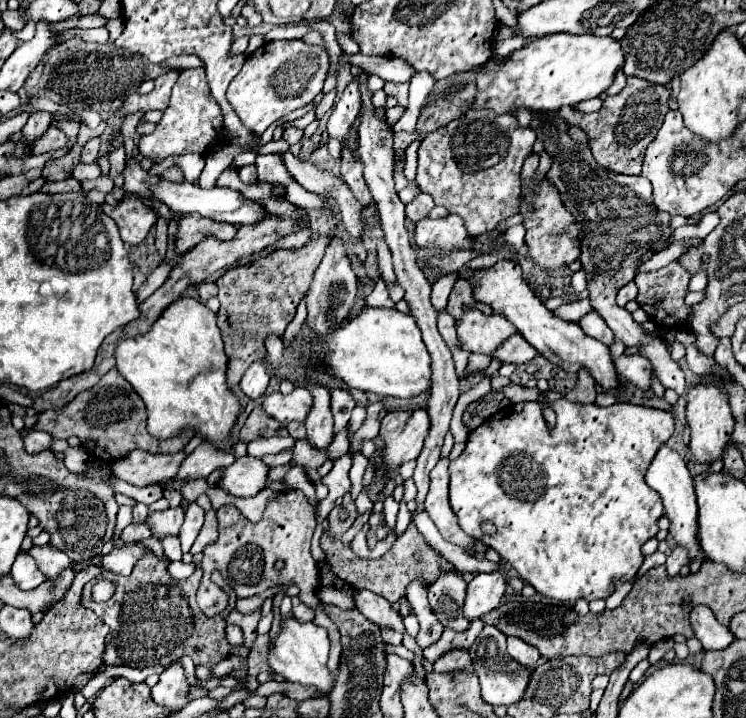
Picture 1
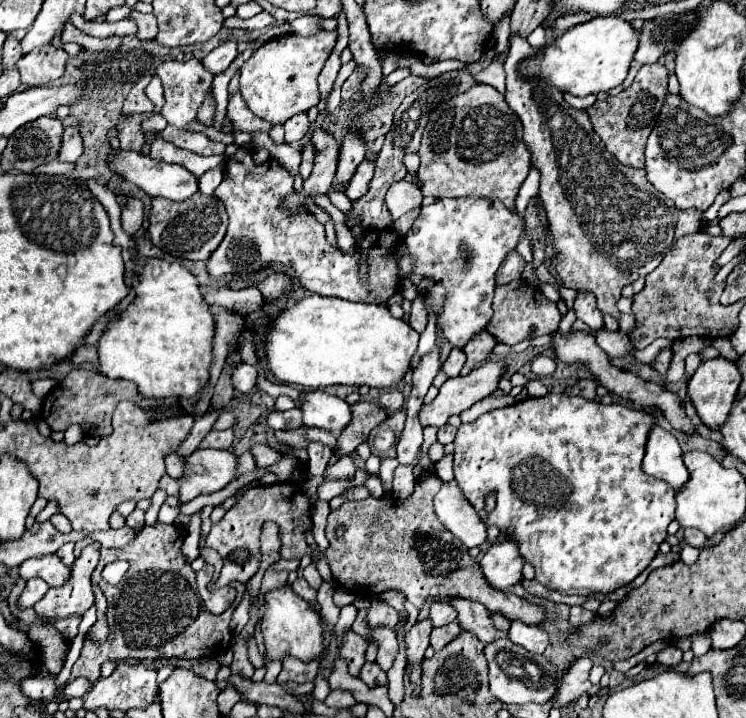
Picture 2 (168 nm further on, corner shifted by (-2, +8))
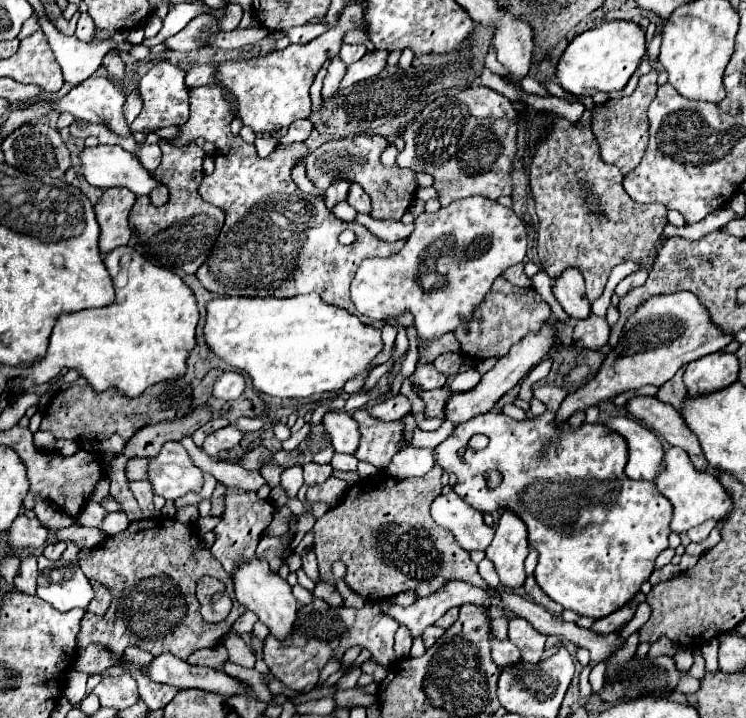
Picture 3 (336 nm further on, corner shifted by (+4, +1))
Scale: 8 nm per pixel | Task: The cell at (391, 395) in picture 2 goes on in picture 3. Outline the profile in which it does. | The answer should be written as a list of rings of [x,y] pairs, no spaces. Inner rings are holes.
[[[414,387],[414,393],[426,403],[426,417],[444,417],[444,405],[446,399],[450,397],[450,389],[434,389],[434,391],[418,391]]]

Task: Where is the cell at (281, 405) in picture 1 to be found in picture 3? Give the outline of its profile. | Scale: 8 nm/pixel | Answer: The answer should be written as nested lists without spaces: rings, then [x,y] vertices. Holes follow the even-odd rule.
[[[328,411],[322,417],[322,425],[332,439],[332,447],[338,453],[354,453],[358,449],[360,433],[356,421],[344,411]]]

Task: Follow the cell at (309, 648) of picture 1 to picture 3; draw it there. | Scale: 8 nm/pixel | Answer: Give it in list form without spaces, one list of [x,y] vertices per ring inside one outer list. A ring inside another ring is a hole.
[[[254,557],[248,563],[242,563],[236,571],[234,571],[234,591],[236,591],[236,599],[250,609],[252,613],[258,615],[258,621],[264,623],[270,629],[270,635],[274,635],[276,639],[286,639],[290,633],[294,633],[294,623],[296,623],[296,613],[298,613],[298,601],[292,595],[292,587],[288,585],[286,579],[282,579],[280,575],[272,573],[268,569],[268,563],[260,561],[258,557]]]

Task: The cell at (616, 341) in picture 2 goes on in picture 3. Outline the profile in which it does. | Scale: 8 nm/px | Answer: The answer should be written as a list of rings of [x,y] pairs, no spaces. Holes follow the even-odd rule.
[[[590,315],[588,319],[582,319],[574,327],[574,343],[584,349],[600,349],[608,345],[610,327],[606,319],[600,319],[596,315]]]

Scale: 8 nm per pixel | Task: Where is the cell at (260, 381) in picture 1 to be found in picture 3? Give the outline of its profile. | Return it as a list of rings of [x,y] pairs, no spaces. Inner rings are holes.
[[[226,371],[214,383],[212,395],[216,399],[222,399],[222,401],[234,401],[244,393],[244,389],[246,389],[244,377],[238,371]]]

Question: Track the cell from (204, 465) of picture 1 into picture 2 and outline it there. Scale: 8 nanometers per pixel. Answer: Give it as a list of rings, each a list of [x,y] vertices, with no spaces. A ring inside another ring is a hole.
[[[212,430],[204,440],[202,440],[202,448],[216,448],[216,450],[228,450],[230,444],[234,440],[234,430]]]

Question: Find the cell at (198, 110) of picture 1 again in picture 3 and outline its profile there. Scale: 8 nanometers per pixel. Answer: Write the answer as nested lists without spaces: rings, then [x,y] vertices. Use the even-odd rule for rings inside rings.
[[[160,61],[156,63],[140,81],[140,95],[144,99],[144,109],[142,113],[136,117],[136,121],[130,125],[132,131],[158,131],[162,127],[170,127],[170,125],[184,125],[188,121],[188,113],[190,113],[190,103],[188,103],[188,87],[184,85],[184,77],[186,73],[174,65],[170,65],[168,61]]]

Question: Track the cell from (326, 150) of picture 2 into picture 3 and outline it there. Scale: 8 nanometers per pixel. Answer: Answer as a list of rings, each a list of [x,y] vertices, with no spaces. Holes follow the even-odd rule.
[[[356,135],[356,139],[338,139],[338,141],[328,141],[314,149],[312,153],[306,155],[306,173],[312,183],[318,183],[320,191],[326,191],[332,181],[336,179],[348,179],[352,183],[360,183],[362,189],[370,195],[372,199],[372,217],[374,219],[394,219],[400,221],[400,217],[406,213],[410,201],[414,199],[416,191],[416,181],[414,181],[414,171],[410,169],[400,169],[394,165],[392,169],[382,167],[380,155],[386,149],[388,139],[380,135]]]

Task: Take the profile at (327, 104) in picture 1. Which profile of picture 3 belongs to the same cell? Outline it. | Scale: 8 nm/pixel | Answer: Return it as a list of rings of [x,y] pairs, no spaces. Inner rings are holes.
[[[344,45],[344,47],[340,49],[340,59],[344,61],[346,67],[348,67],[350,63],[362,59],[364,55],[366,55],[366,47],[364,47],[364,45]]]

